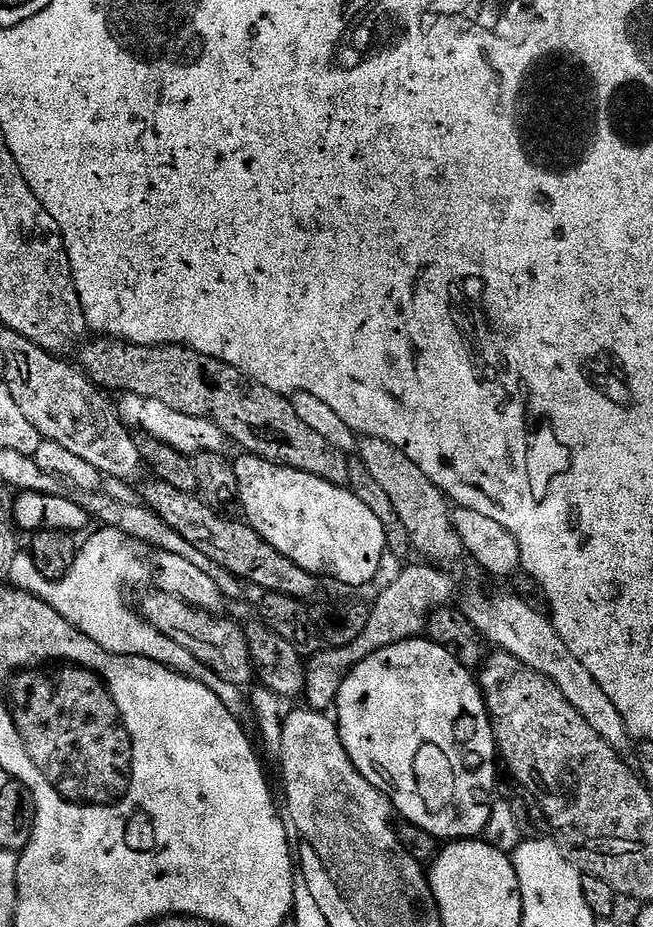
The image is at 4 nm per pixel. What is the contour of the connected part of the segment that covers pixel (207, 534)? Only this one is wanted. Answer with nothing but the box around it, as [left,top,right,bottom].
[142,478,317,602]

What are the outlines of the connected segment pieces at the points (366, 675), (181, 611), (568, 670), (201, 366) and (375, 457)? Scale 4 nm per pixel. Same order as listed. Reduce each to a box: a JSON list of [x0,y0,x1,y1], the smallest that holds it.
[[334,638,498,842],[142,590,253,686],[462,592,630,750],[78,339,349,485],[358,436,465,562]]

